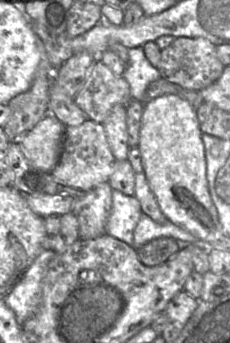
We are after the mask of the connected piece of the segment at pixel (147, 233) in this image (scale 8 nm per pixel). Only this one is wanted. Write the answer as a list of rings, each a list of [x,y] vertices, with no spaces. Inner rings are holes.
[[[142,214],[134,231],[133,246],[138,249],[149,241],[162,237],[173,238],[195,246],[207,246],[191,233],[170,221],[159,224],[148,215]]]

